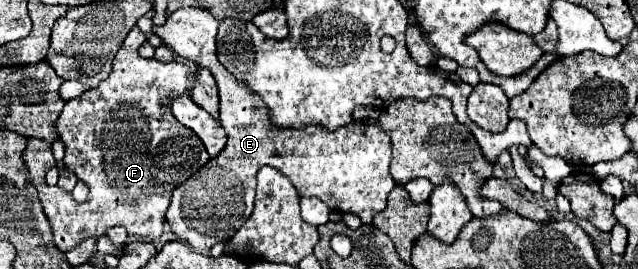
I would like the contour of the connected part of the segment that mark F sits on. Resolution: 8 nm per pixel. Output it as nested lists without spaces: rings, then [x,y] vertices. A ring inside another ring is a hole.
[[[135,26],[123,46],[119,48],[115,60],[113,60],[113,70],[107,80],[103,80],[97,88],[83,92],[83,96],[75,100],[67,100],[57,122],[55,130],[59,140],[65,144],[65,158],[63,164],[67,170],[75,172],[79,180],[83,180],[89,186],[89,192],[95,188],[95,194],[89,194],[89,200],[83,204],[77,204],[73,196],[57,186],[47,186],[45,184],[45,172],[55,166],[55,158],[51,154],[51,146],[43,140],[27,140],[27,148],[23,152],[23,162],[27,166],[27,174],[31,184],[37,188],[43,212],[53,228],[53,242],[61,252],[69,252],[83,240],[91,236],[101,236],[107,234],[109,228],[113,226],[123,226],[129,236],[141,236],[145,240],[155,240],[163,234],[163,224],[165,224],[165,212],[169,208],[171,192],[179,186],[185,184],[187,178],[191,178],[207,160],[209,154],[199,140],[195,132],[179,124],[171,112],[171,100],[181,94],[189,94],[191,88],[191,70],[177,62],[159,62],[155,58],[141,58],[137,54],[137,48],[145,42],[143,32]]]

